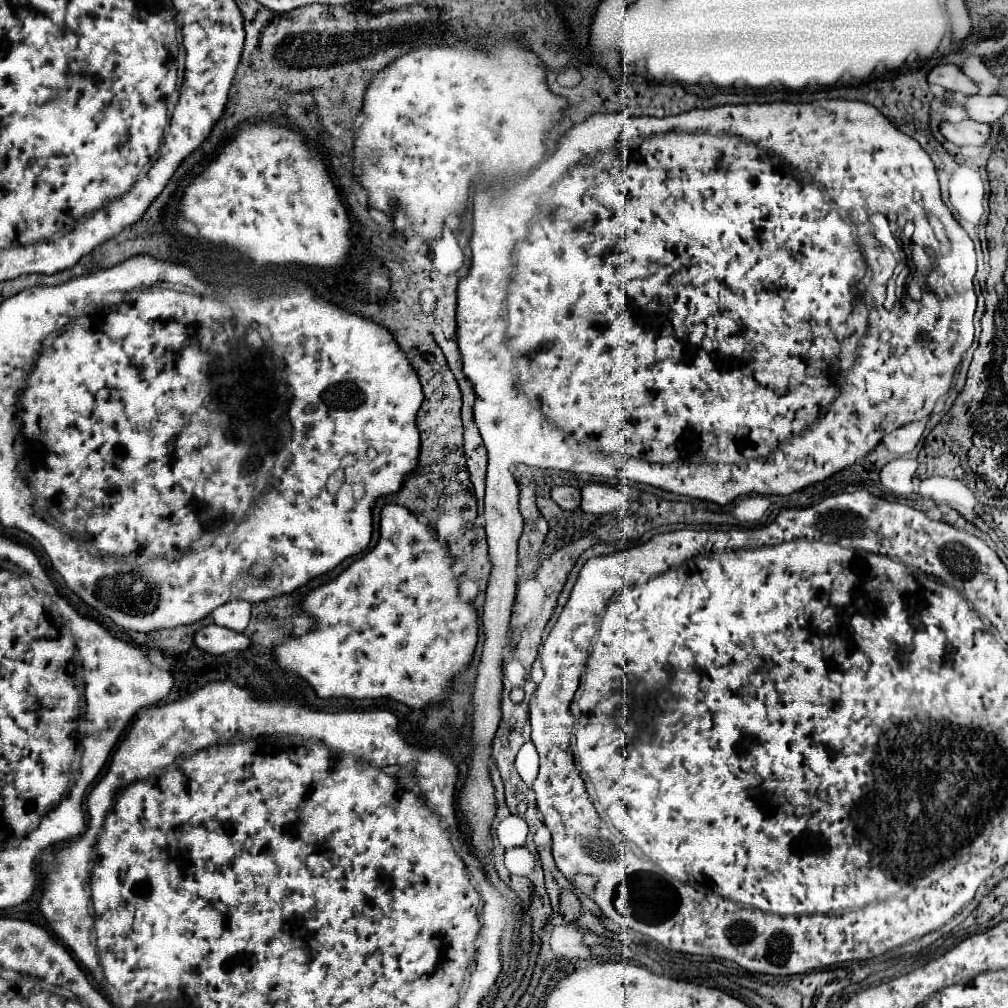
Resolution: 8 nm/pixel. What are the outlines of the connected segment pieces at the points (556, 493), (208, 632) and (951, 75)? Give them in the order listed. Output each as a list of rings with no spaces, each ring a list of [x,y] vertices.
[[[556,486],[552,490],[552,500],[562,506],[562,510],[578,510],[582,494],[578,488],[572,486]]]
[[[210,624],[196,632],[194,642],[200,650],[208,654],[226,654],[226,652],[240,652],[250,646],[250,638],[246,634],[240,634],[230,628],[222,628],[216,624]]]
[[[940,64],[934,66],[928,74],[930,84],[938,84],[950,92],[962,92],[962,94],[976,94],[978,86],[960,70],[956,64]]]

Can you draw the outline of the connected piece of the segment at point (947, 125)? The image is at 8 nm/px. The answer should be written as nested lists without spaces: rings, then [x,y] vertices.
[[[974,120],[966,122],[942,122],[940,132],[946,140],[950,140],[956,146],[984,146],[990,140],[992,126],[990,124],[980,124]]]

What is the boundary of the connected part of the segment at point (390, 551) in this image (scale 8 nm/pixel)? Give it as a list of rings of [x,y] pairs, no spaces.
[[[388,504],[382,510],[382,520],[380,520],[380,540],[372,552],[368,552],[364,558],[356,560],[350,568],[346,568],[338,578],[326,582],[324,586],[312,590],[304,600],[302,600],[302,610],[308,612],[312,618],[316,618],[316,628],[310,634],[296,636],[280,646],[276,646],[274,656],[278,664],[286,672],[294,672],[300,678],[304,678],[320,698],[392,698],[398,702],[404,702],[410,708],[424,708],[430,702],[440,702],[448,696],[448,688],[452,682],[452,676],[456,676],[472,658],[476,640],[478,640],[478,622],[476,622],[476,610],[472,604],[460,600],[458,594],[458,582],[456,574],[452,572],[452,564],[448,562],[448,554],[444,546],[432,536],[432,530],[418,522],[418,518],[412,512],[406,512],[406,508],[398,508],[398,504]]]

